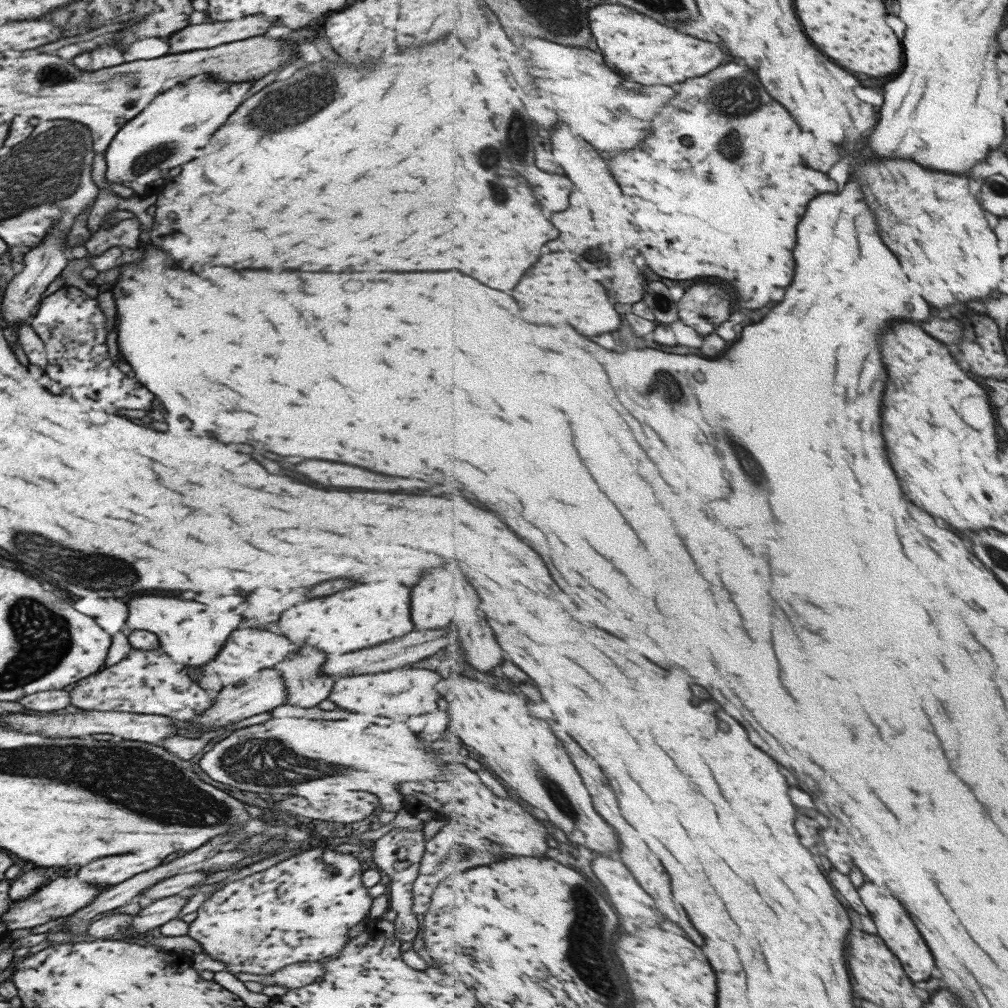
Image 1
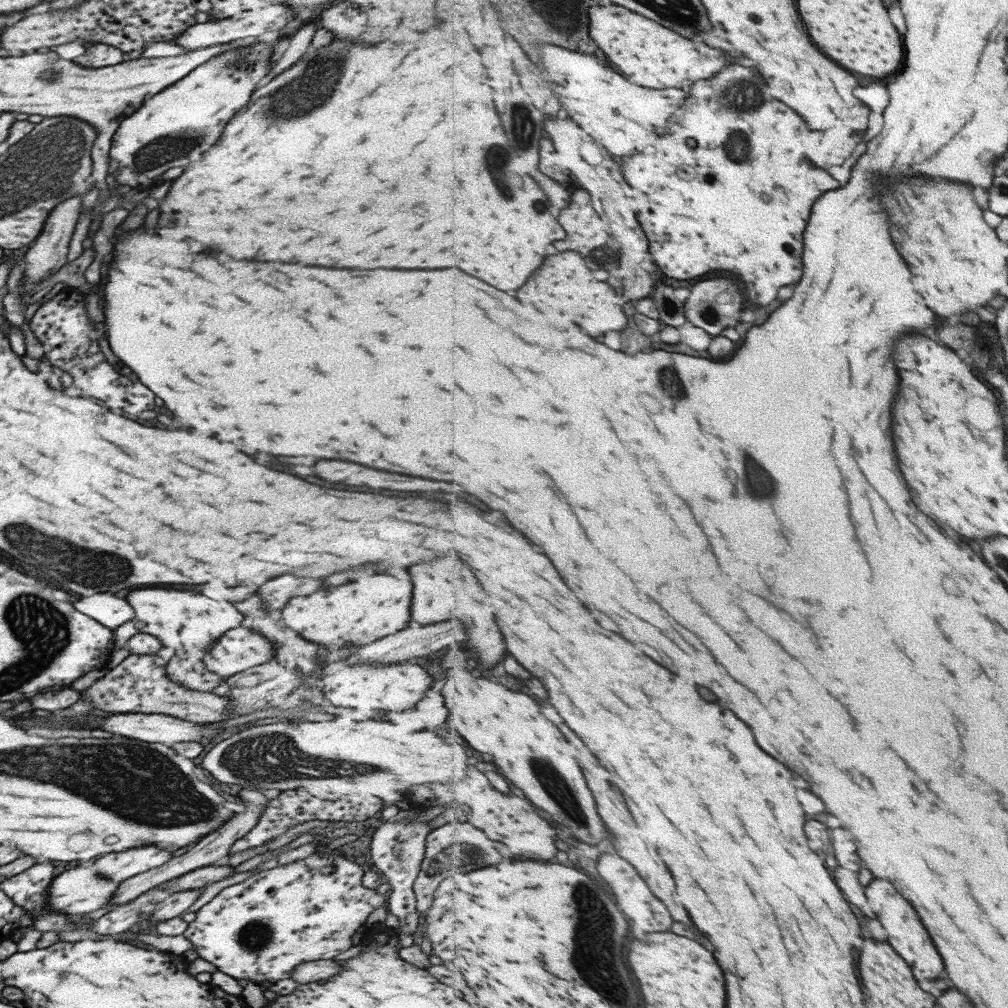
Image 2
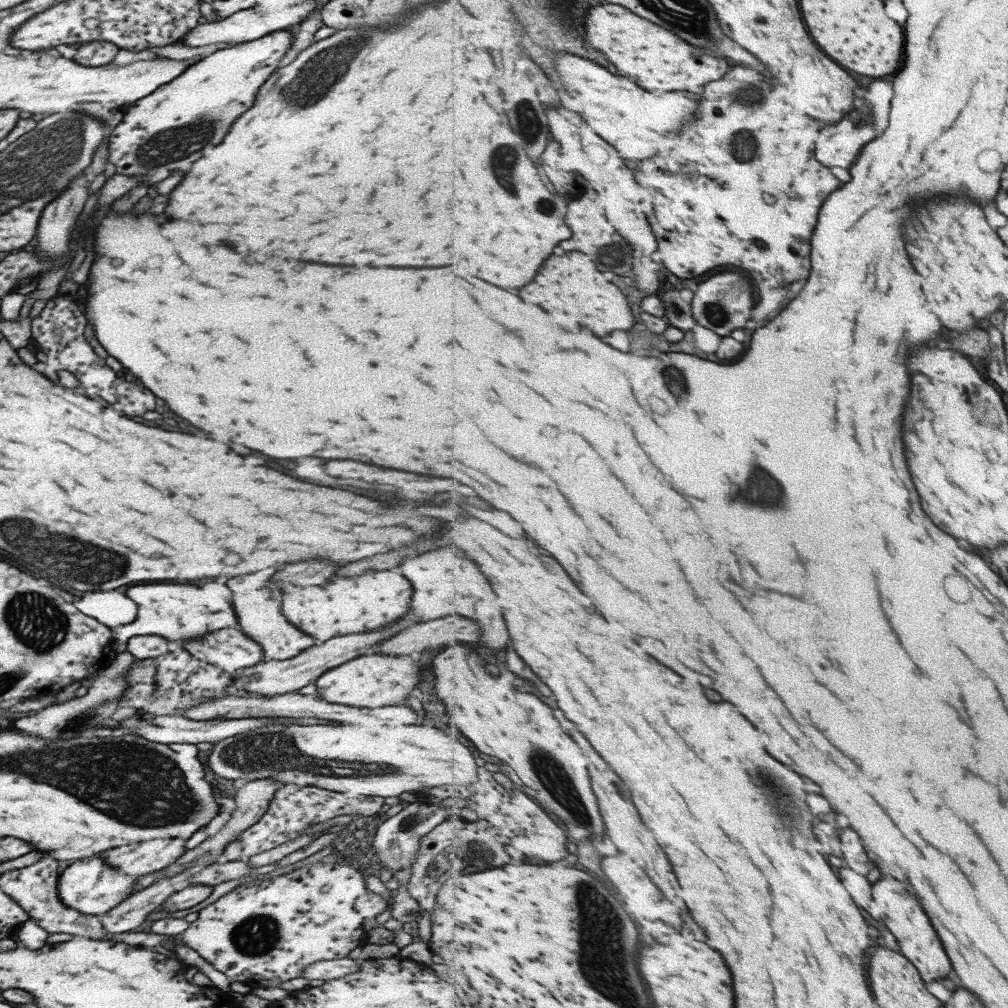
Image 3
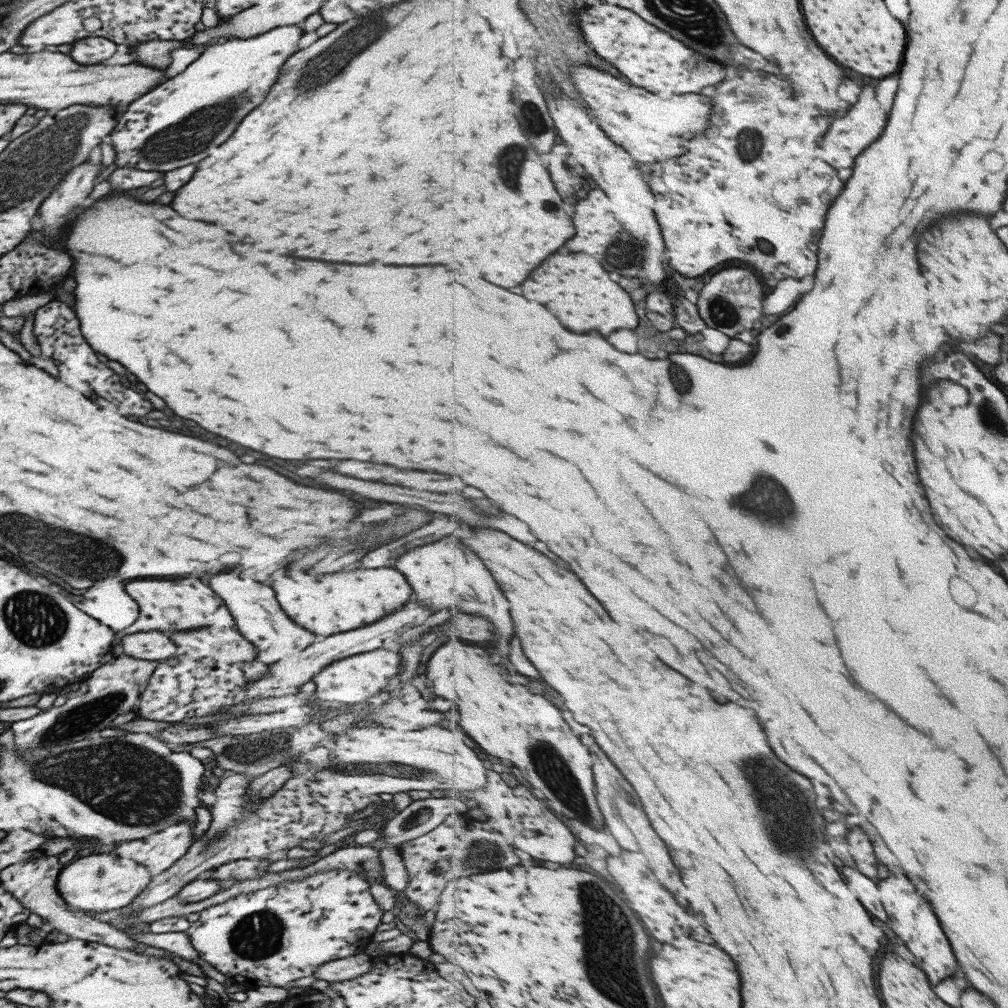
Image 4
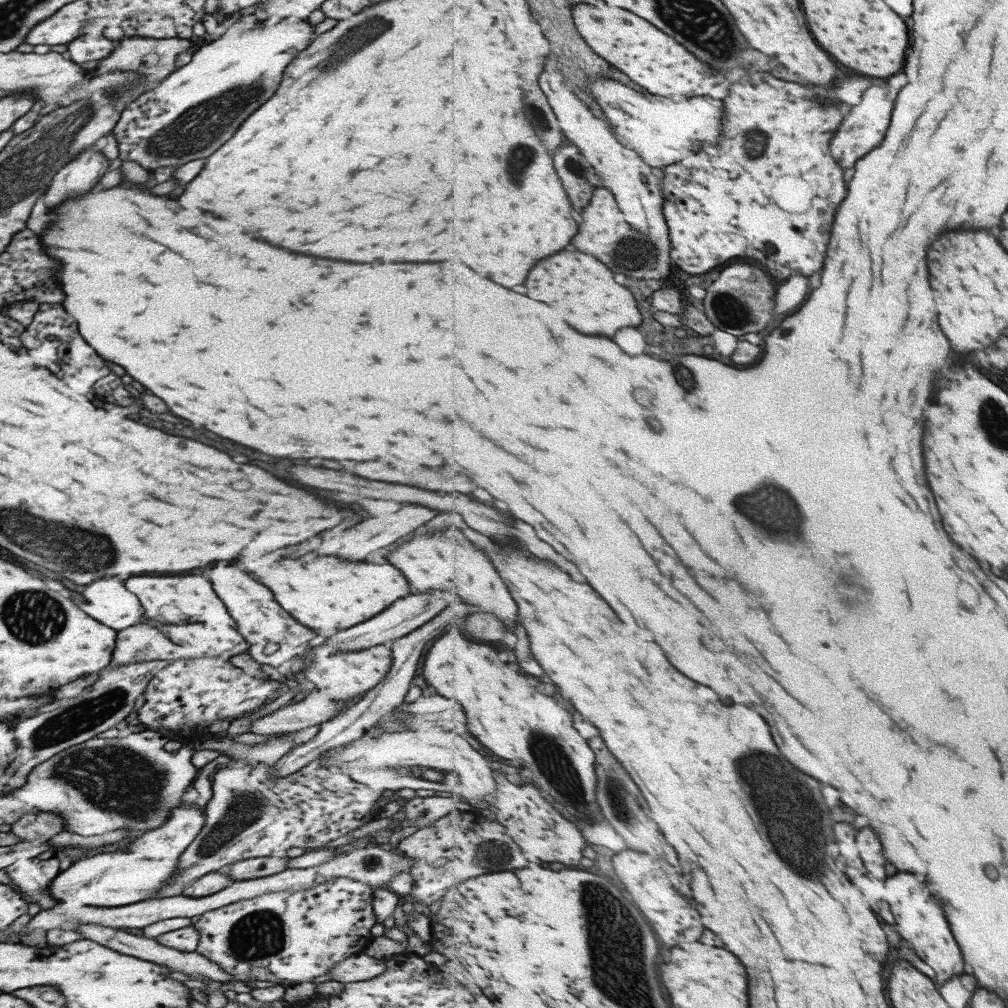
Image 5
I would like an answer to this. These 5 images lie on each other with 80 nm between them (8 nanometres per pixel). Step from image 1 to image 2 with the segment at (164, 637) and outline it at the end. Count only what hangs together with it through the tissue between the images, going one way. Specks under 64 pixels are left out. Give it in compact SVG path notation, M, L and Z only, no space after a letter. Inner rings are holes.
M143 588L133 590L125 596L133 606L133 618L112 630L114 646L121 648L134 634L150 634L159 639L162 646L179 656L200 659L209 647L229 629L239 627L241 614L233 608L231 602L213 602L201 594L191 594L185 590L171 588Z

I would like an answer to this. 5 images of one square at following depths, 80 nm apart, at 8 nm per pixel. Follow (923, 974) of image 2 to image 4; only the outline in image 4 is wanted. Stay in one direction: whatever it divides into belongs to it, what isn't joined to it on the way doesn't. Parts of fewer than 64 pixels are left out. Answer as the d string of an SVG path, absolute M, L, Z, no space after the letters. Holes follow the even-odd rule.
M889 876L879 884L879 888L881 888L881 900L891 916L891 928L907 942L909 950L919 958L919 961L923 962L929 980L938 985L949 976L953 976L959 970L959 962L955 958L953 946L945 930L941 928L937 914L933 912L931 902L917 892L915 884L907 876Z

